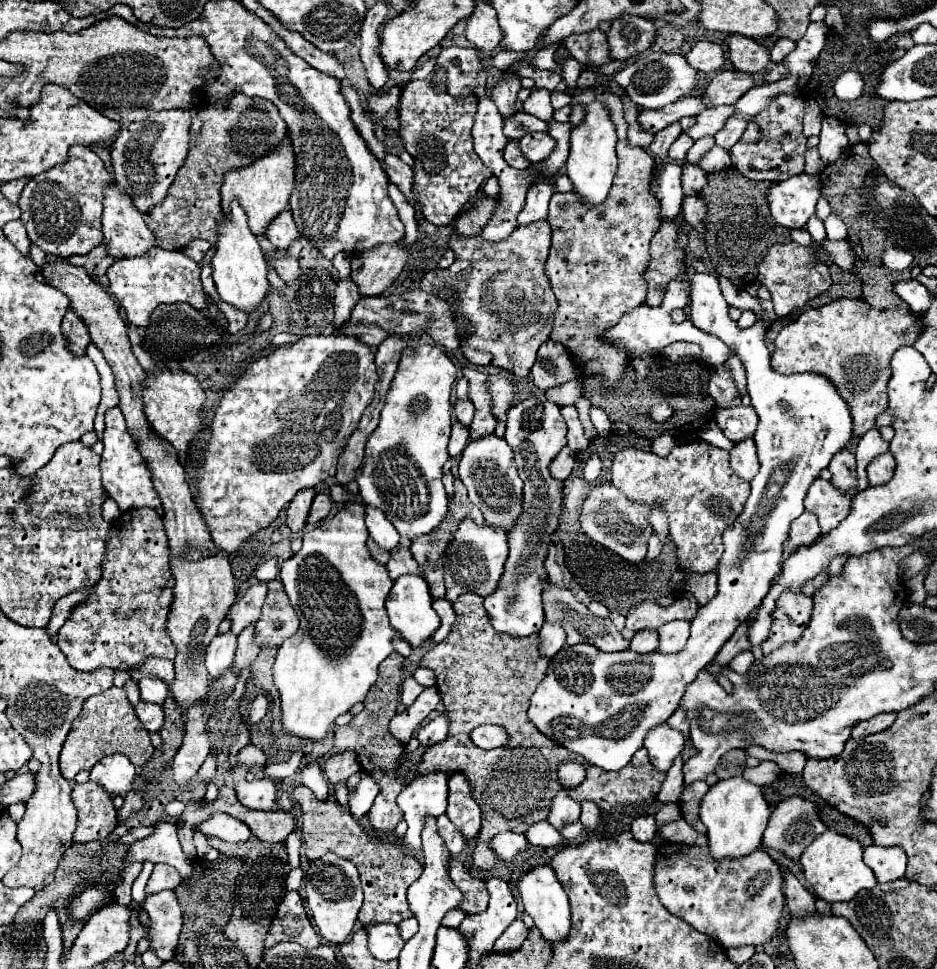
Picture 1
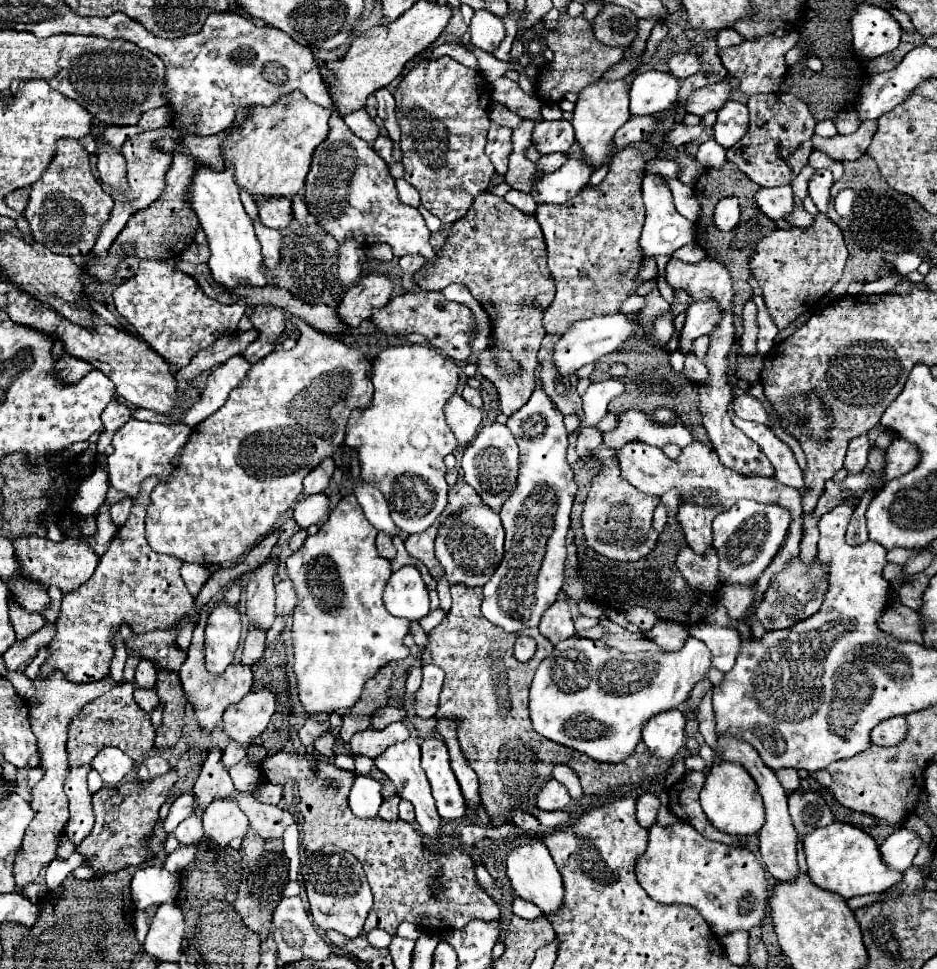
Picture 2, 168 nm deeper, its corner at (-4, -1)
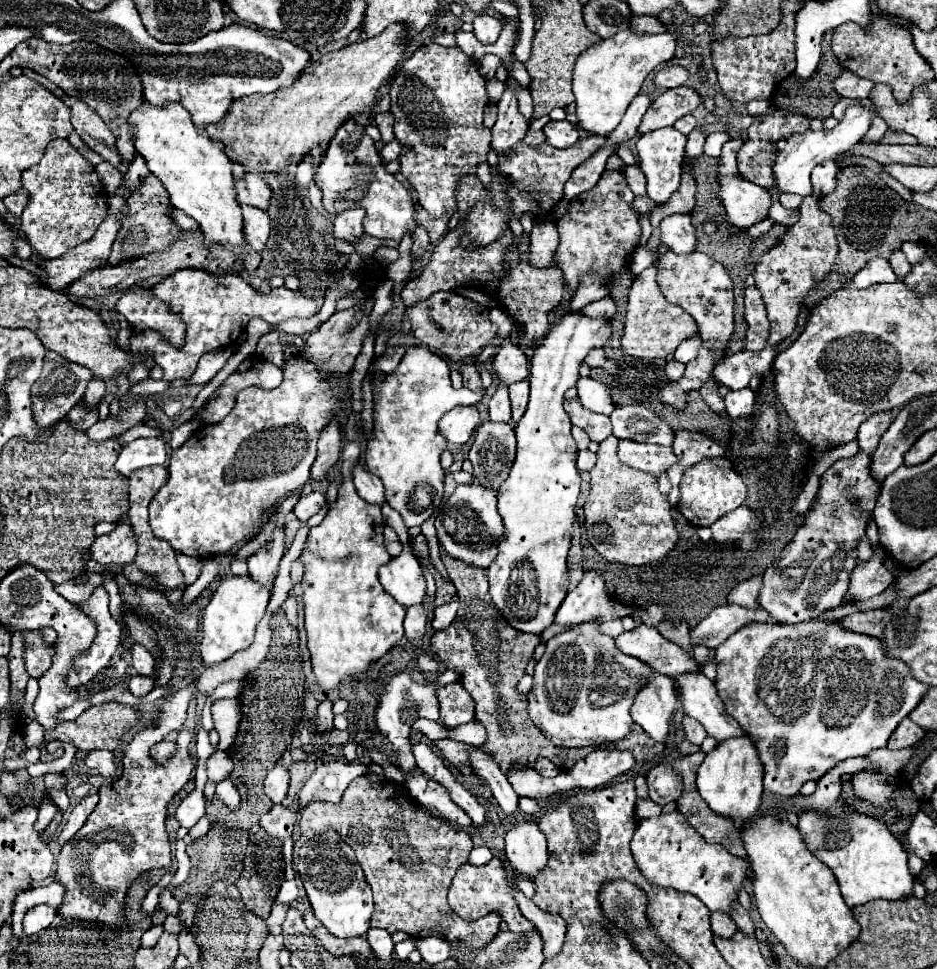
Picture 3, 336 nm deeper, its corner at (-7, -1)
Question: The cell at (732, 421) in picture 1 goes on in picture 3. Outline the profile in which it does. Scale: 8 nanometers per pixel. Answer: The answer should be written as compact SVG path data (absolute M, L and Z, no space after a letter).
M750 387L746 389L738 389L738 391L730 391L726 397L726 411L732 419L738 417L750 417L754 413L754 391Z

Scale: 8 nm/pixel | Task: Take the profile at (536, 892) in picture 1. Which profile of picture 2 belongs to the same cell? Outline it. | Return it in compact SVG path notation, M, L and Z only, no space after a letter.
M535 839L529 843L523 843L519 847L515 847L509 855L507 855L507 877L511 879L511 885L515 889L515 893L535 905L539 905L539 909L547 915L547 913L555 913L561 907L561 897L563 897L563 883L561 883L561 875L551 859L551 853L547 851L545 843Z

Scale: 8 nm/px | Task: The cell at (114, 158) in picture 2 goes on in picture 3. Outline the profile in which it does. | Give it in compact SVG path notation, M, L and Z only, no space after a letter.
M62 95L62 99L70 107L70 111L72 111L72 125L76 129L76 133L82 137L82 141L92 151L96 151L106 163L118 167L120 165L118 147L116 147L114 135L106 127L106 123L88 105L80 103L76 97Z

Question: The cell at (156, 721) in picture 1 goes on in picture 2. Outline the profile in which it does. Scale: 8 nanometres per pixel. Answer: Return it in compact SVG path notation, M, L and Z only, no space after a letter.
M137 687L133 695L135 695L137 705L139 705L143 711L147 711L147 713L153 713L153 711L155 711L155 707L157 707L157 703L159 703L159 697L157 697L157 693L155 693L153 689L141 689L141 687Z

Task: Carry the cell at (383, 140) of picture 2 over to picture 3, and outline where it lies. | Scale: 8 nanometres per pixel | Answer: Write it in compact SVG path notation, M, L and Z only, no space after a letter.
M382 113L382 115L374 115L374 121L382 133L382 143L388 143L394 139L394 131L392 131L392 125L394 125L394 115L392 113Z

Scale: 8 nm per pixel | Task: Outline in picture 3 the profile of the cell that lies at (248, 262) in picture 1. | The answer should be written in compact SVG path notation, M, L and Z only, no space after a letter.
M144 103L130 115L130 123L138 129L134 135L136 151L146 159L148 169L164 183L172 205L200 225L206 247L246 247L242 207L234 191L236 179L232 175L232 161L222 151L222 143L212 141L208 133L198 133L190 113L178 103L168 107Z

